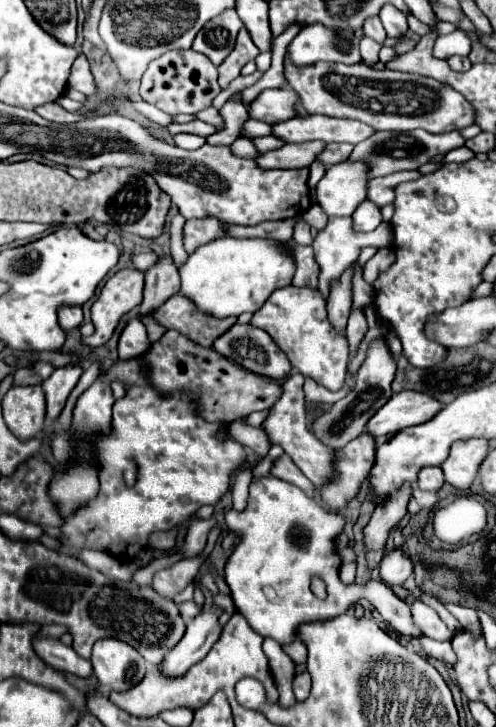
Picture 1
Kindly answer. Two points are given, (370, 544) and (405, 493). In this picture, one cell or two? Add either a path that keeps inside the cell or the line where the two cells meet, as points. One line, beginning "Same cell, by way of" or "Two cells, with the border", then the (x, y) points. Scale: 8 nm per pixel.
Same cell, by way of (386, 518)

